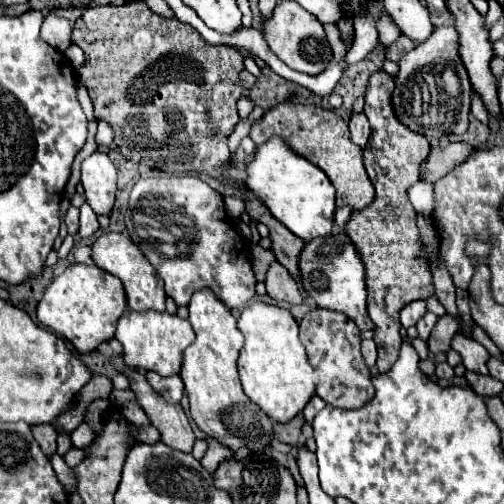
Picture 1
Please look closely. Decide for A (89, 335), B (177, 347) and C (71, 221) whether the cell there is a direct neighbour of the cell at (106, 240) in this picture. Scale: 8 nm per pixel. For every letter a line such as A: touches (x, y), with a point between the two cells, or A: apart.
A: touches (118, 278)
B: touches (146, 310)
C: apart

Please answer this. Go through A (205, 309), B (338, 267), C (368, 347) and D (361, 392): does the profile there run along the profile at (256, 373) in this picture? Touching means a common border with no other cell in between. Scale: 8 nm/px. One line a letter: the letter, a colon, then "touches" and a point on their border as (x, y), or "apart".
A: touches (240, 379)
B: apart
C: apart
D: touches (307, 358)

